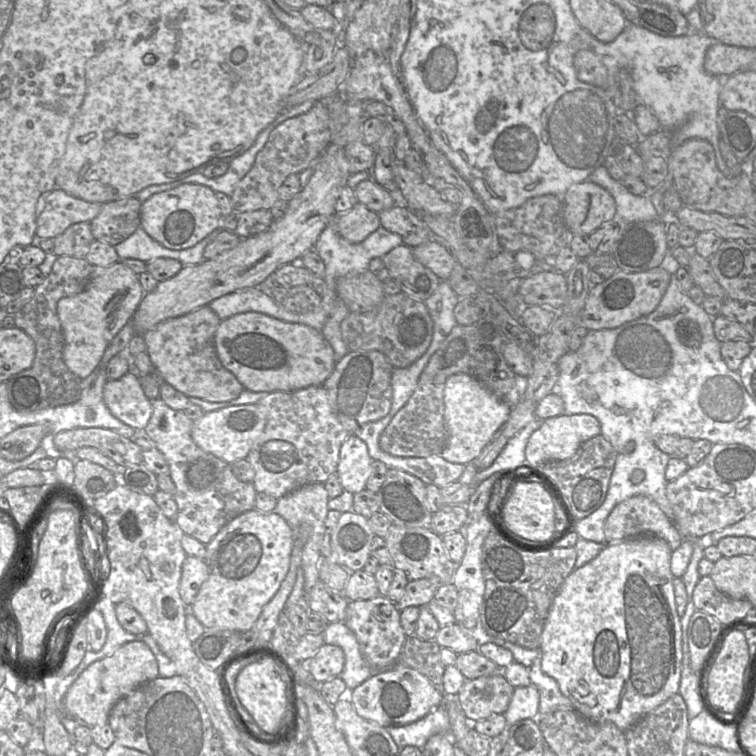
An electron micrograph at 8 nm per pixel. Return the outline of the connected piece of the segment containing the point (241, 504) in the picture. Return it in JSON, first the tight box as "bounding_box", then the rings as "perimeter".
{"bounding_box":[145,397,257,545],"perimeter":[[[159,397],[152,402],[152,415],[145,427],[146,437],[164,455],[170,469],[170,476],[176,486],[174,499],[177,503],[175,523],[184,534],[207,545],[227,523],[239,515],[255,508],[257,491],[251,482],[242,482],[233,474],[230,464],[205,452],[192,440],[193,422],[183,411],[173,410]]]}

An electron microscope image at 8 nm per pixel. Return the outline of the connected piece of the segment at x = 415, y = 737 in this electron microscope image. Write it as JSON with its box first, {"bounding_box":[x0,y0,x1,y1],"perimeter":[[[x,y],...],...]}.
{"bounding_box":[385,705,450,751],"perimeter":[[[441,705],[415,722],[385,728],[399,751],[406,746],[415,746],[422,749],[428,739],[436,734],[450,735],[449,717],[447,711]]]}

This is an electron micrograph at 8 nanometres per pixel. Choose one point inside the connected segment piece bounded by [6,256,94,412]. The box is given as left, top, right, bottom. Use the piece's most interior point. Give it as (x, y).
(48, 383)

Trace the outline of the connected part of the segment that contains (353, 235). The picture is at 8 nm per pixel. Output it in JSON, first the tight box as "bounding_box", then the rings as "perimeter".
{"bounding_box":[333,202,381,243],"perimeter":[[[359,202],[346,213],[336,213],[333,222],[339,235],[350,243],[362,242],[381,226],[378,213]]]}

